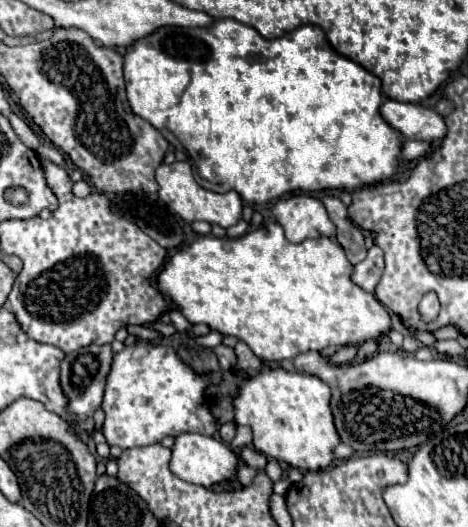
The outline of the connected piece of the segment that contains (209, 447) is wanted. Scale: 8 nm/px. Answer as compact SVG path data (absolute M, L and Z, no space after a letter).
M181 434L175 438L171 470L185 482L199 484L199 486L213 486L213 484L229 482L229 480L237 478L237 468L239 468L237 454L231 450L229 444L225 444L213 436Z

